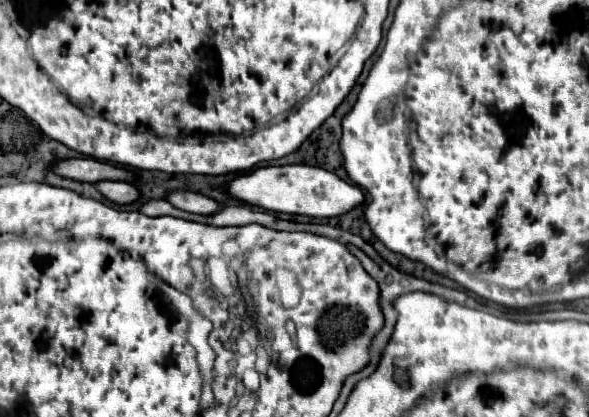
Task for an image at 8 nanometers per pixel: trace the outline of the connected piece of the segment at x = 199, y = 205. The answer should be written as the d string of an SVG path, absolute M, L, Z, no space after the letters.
M171 192L167 196L167 200L181 208L181 210L187 210L187 212L193 212L193 214L205 214L205 216L211 216L219 210L219 204L203 194L197 194L197 192Z

